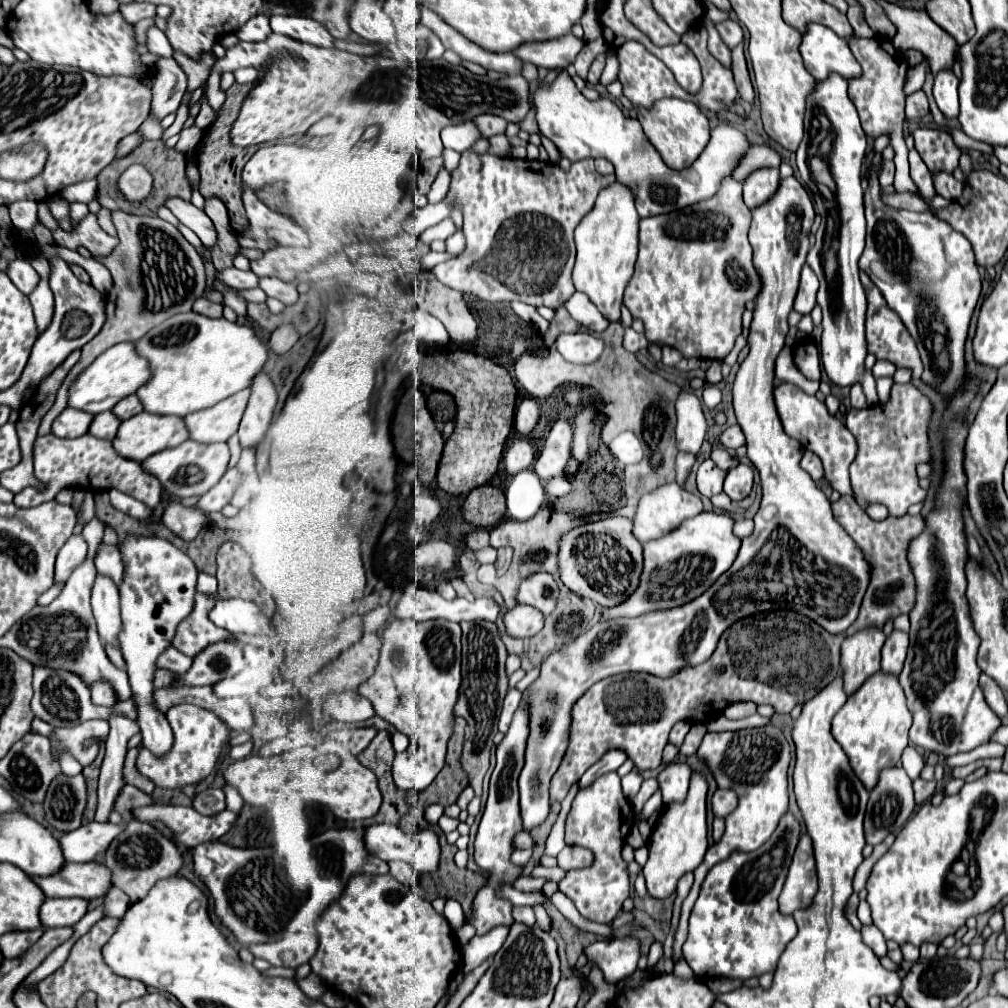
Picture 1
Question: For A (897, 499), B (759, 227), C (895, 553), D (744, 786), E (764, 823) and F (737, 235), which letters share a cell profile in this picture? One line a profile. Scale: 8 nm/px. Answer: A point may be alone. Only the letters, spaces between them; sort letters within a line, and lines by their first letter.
A
B
C
D E
F

